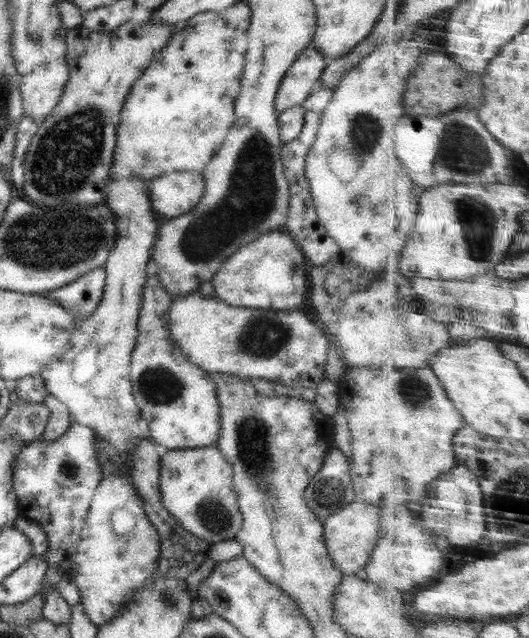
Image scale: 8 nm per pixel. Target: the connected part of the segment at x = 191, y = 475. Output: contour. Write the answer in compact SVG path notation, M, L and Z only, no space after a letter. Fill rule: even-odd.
M215 446L170 449L160 457L160 489L167 511L193 535L209 543L235 538L242 515L232 488L233 468Z

